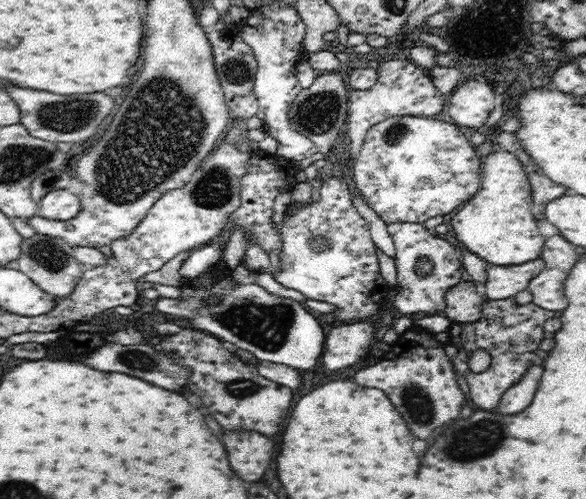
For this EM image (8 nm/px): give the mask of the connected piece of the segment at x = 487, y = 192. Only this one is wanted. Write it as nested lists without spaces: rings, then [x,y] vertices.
[[[504,150],[489,154],[482,159],[482,162],[484,168],[481,172],[480,191],[475,193],[474,197],[467,201],[466,205],[451,219],[452,228],[458,238],[457,243],[462,241],[461,246],[468,247],[472,253],[482,257],[490,265],[522,265],[538,259],[547,239],[542,239],[542,235],[538,233],[538,227],[536,227],[538,221],[532,217],[532,211],[530,211],[531,183],[523,164],[514,154]]]

